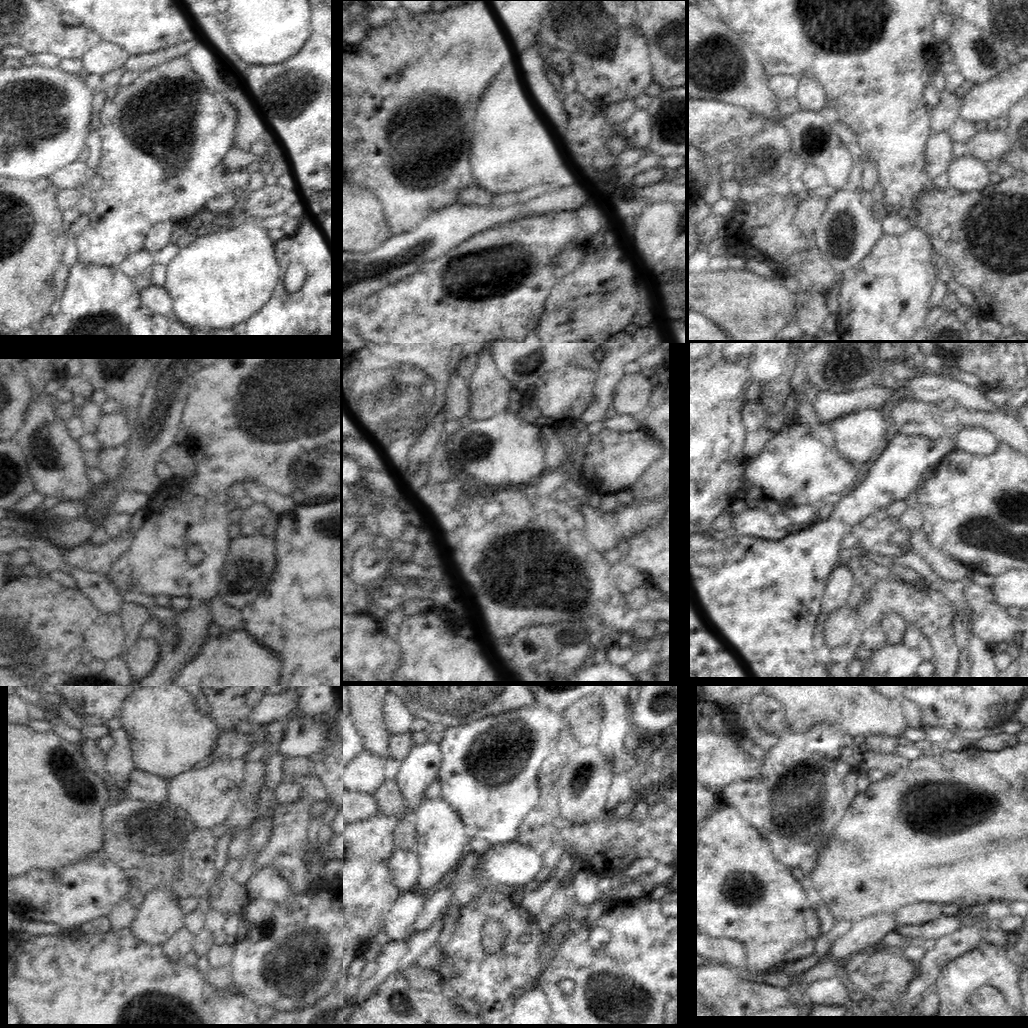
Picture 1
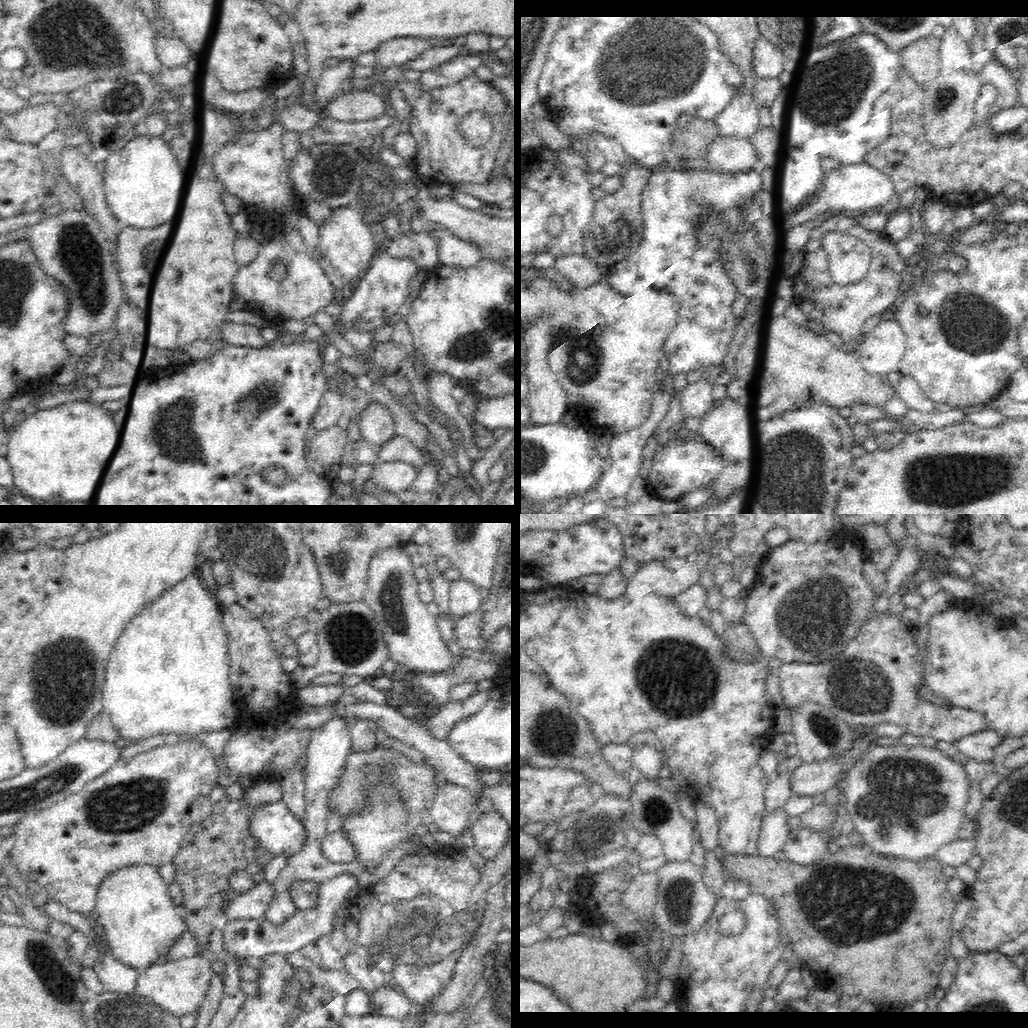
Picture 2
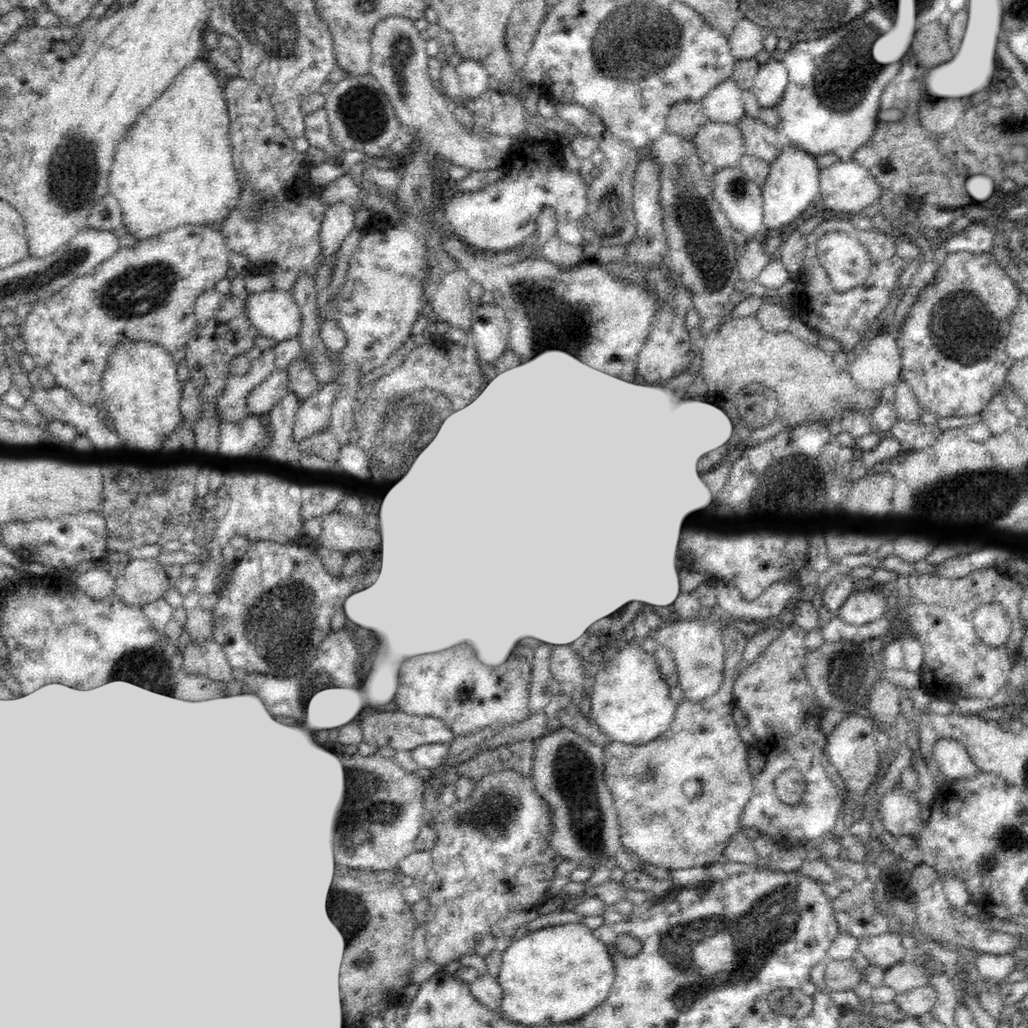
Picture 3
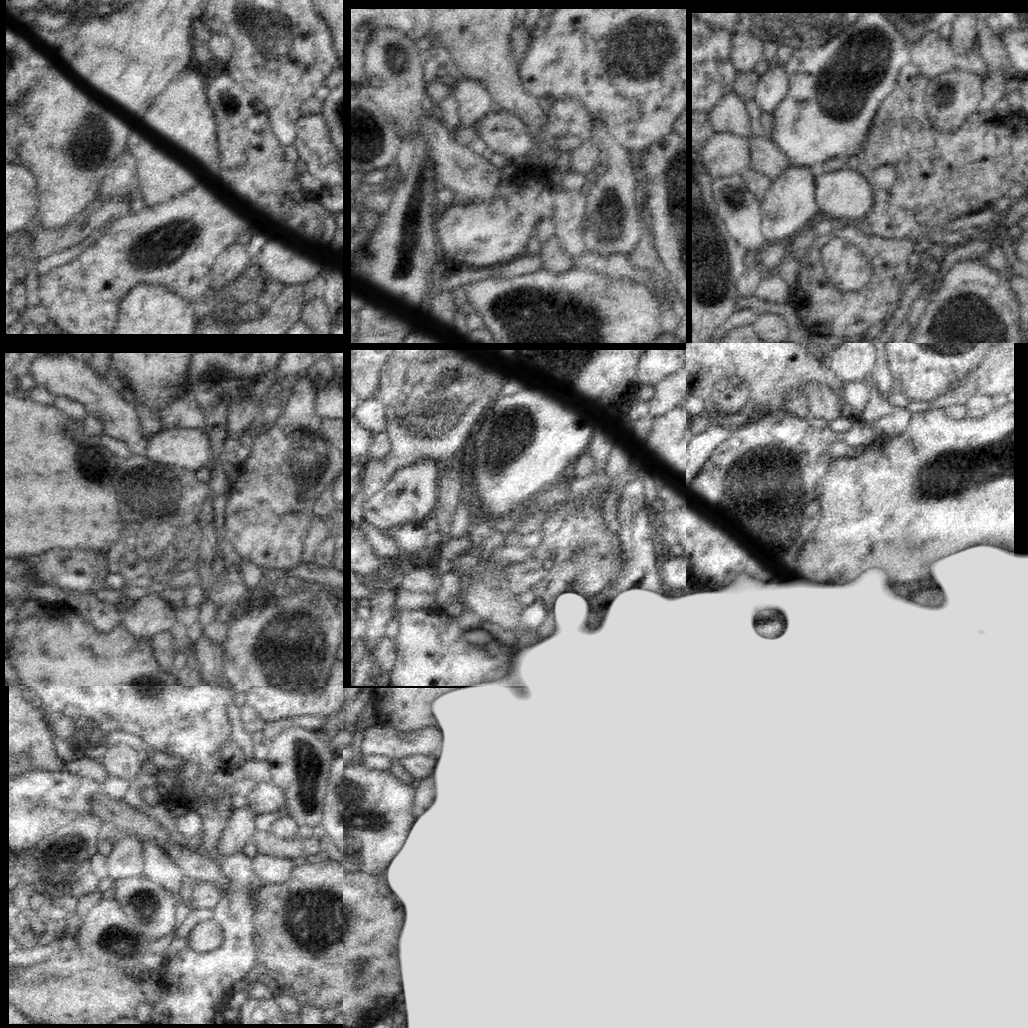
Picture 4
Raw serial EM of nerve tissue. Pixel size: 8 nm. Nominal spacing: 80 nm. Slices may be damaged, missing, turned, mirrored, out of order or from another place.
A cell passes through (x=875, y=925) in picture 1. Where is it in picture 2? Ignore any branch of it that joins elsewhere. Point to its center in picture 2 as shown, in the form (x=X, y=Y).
(x=332, y=80)

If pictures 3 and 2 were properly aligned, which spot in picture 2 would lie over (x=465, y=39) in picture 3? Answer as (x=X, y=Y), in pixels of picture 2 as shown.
(x=460, y=563)

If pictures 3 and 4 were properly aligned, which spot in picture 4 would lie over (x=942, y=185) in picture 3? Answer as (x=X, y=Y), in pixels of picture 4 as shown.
(x=946, y=194)

